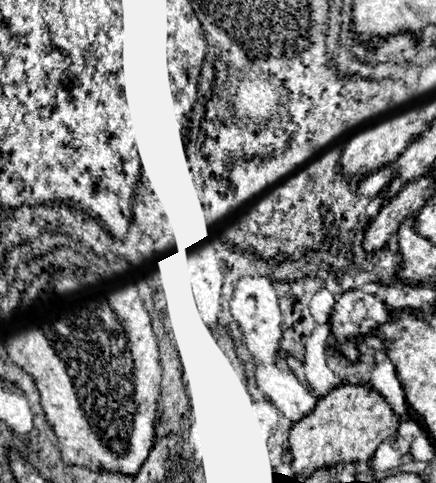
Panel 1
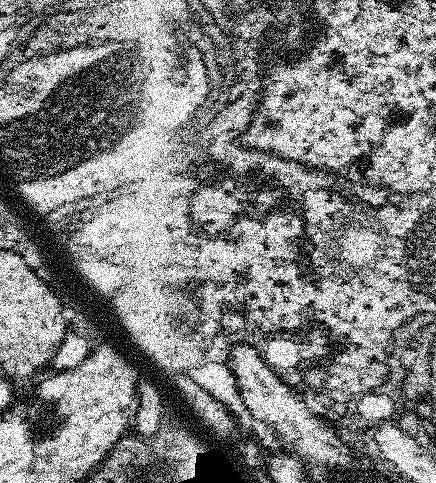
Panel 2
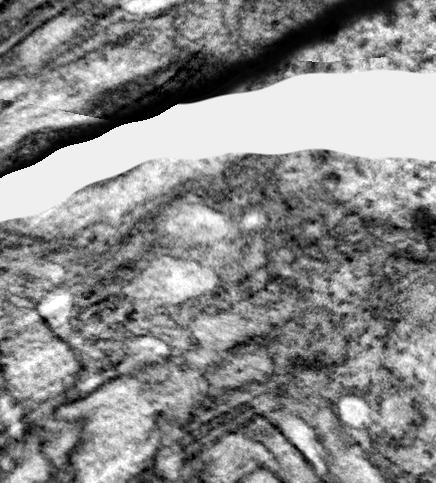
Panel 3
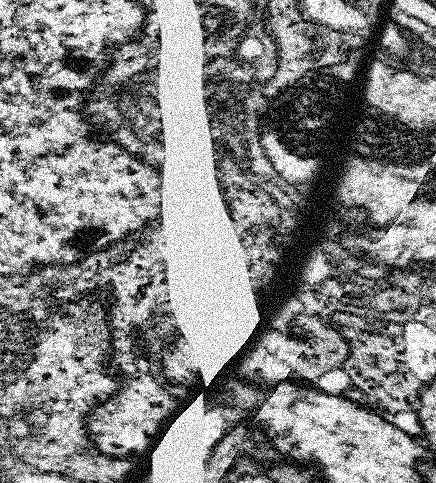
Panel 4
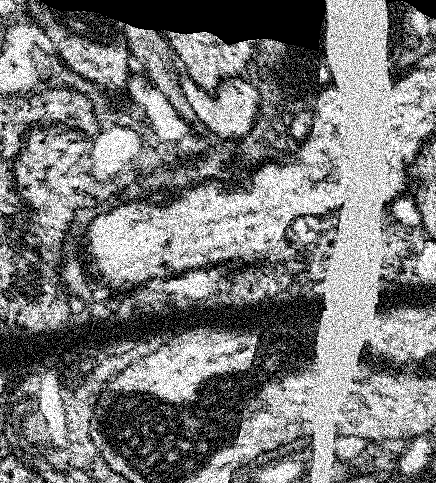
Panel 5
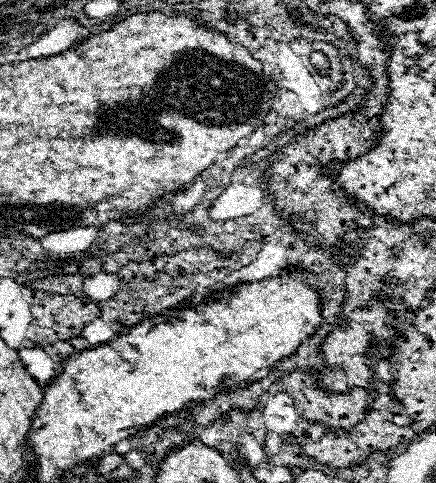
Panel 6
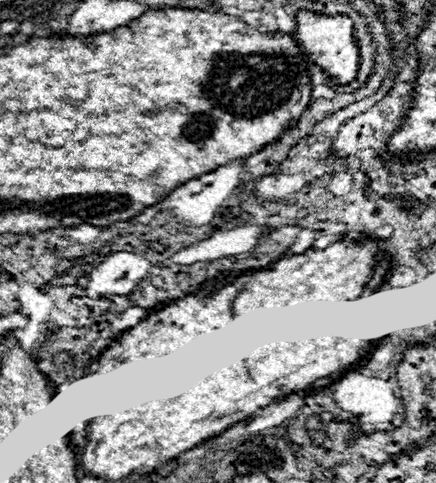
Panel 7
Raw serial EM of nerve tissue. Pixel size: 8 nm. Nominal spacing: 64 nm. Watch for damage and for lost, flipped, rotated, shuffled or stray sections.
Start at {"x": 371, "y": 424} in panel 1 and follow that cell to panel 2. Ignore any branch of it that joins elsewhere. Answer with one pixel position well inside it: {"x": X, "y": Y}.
{"x": 24, "y": 318}

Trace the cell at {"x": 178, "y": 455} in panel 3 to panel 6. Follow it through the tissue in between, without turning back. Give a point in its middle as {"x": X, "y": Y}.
{"x": 111, "y": 463}

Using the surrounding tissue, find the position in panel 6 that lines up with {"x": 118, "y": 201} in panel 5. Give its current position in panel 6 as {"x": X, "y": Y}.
{"x": 274, "y": 364}

